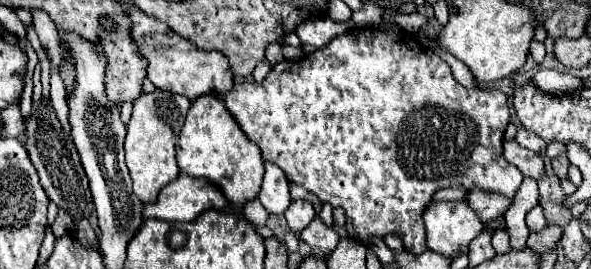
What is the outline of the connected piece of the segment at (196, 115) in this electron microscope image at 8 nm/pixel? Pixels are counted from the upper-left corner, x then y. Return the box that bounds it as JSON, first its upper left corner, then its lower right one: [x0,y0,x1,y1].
[177,95,265,209]

